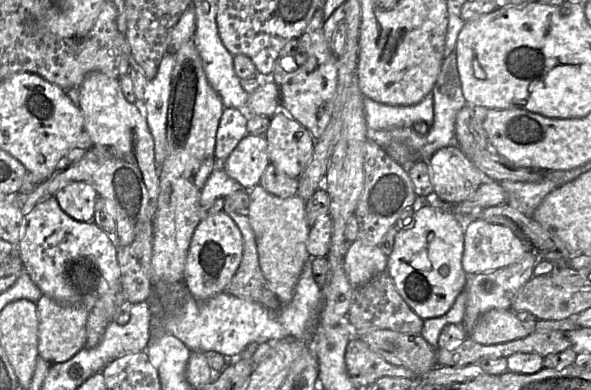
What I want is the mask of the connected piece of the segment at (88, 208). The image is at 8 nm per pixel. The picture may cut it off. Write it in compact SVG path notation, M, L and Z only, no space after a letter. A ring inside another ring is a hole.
M85 182L68 184L55 194L60 208L79 222L93 221L98 196L94 187Z

